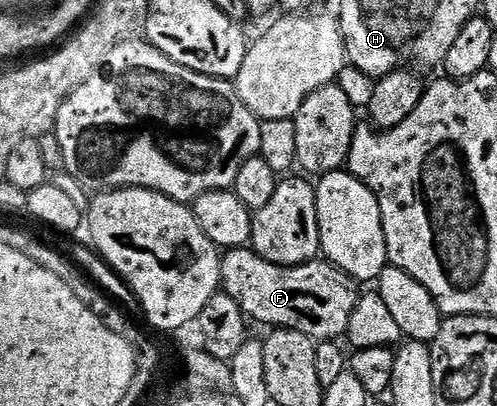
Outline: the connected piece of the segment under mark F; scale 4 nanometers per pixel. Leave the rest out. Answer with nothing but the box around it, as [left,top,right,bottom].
[222,246,360,342]

